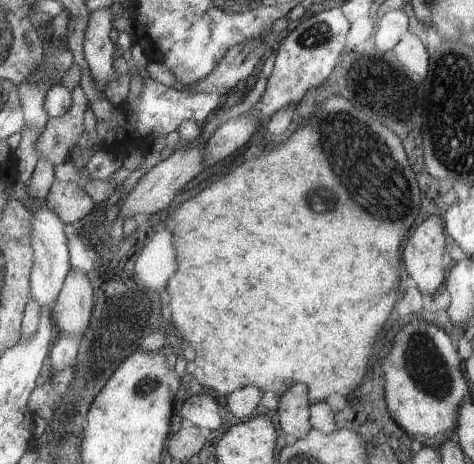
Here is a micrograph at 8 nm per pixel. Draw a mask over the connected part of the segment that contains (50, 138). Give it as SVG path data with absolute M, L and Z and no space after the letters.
M81 86L73 90L73 96L75 96L73 110L69 110L63 118L51 120L47 130L35 142L37 158L53 166L59 166L71 160L69 152L85 130L85 112L87 112L89 100Z

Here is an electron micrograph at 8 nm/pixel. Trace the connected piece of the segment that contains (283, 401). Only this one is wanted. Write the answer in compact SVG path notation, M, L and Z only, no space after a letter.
M305 384L291 386L281 398L279 398L279 410L275 412L279 416L279 426L285 434L293 434L297 440L307 436L311 428L311 396L309 388Z

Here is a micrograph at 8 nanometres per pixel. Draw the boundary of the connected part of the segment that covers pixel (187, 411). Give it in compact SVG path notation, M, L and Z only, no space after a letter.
M193 396L181 406L181 418L189 420L197 428L219 430L223 426L223 418L219 410L225 408L221 400L213 396Z

